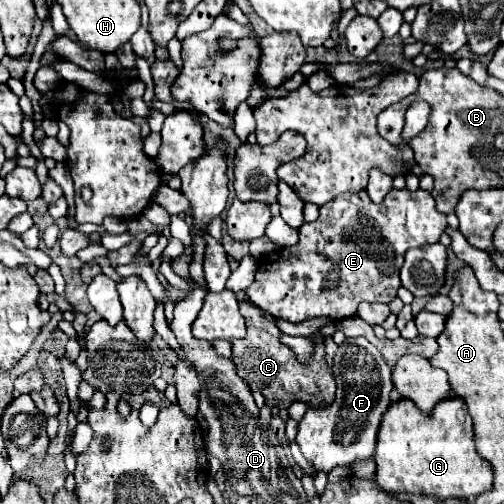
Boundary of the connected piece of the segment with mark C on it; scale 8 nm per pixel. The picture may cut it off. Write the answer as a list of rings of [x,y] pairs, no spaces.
[[[240,303],[240,313],[246,319],[246,337],[232,341],[232,361],[236,365],[238,375],[248,383],[252,391],[260,391],[266,399],[268,407],[288,409],[294,401],[304,401],[308,407],[326,407],[334,401],[336,383],[334,377],[324,363],[324,343],[318,341],[312,363],[302,365],[296,361],[296,355],[280,343],[280,331],[274,325],[274,319],[250,303]]]

